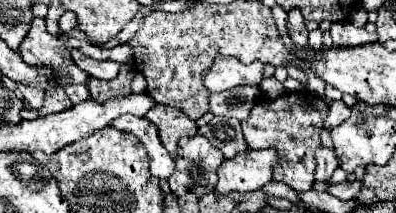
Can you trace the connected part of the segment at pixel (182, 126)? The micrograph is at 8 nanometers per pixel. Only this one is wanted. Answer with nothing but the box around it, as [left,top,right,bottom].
[145,104,199,160]

